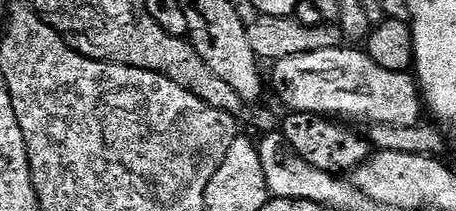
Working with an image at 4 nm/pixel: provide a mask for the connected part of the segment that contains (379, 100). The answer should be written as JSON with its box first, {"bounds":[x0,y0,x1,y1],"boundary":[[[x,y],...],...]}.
{"bounds":[273,46,424,126],"boundary":[[[337,46],[328,48],[324,52],[304,52],[300,56],[279,58],[273,63],[273,66],[275,80],[286,82],[286,91],[282,94],[282,102],[287,106],[285,109],[295,114],[333,116],[338,120],[363,118],[366,124],[379,122],[389,126],[419,125],[418,117],[424,114],[424,99],[415,75],[410,72],[405,74],[388,72],[388,68],[380,68],[380,64],[376,64],[376,60],[372,60],[362,48]]]}

